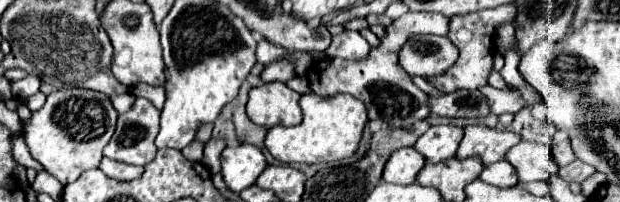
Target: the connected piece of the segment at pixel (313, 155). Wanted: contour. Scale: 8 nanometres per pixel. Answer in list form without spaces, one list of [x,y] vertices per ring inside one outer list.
[[[314,93],[300,97],[304,119],[296,127],[274,127],[266,135],[266,149],[282,163],[322,163],[352,157],[358,151],[362,131],[368,123],[366,107],[360,99],[340,93],[334,97],[318,97]]]

